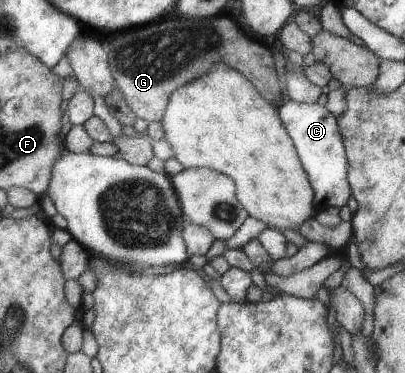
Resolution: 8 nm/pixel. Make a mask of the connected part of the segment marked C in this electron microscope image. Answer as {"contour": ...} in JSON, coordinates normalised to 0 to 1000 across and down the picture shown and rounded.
{"contour":[[[714,265],[694,279],[694,322],[711,346],[731,399],[738,405],[751,453],[768,480],[778,512],[780,563],[832,555],[857,547],[842,542],[847,531],[862,536],[862,499],[857,499],[857,421],[852,418],[849,362],[842,359],[837,319],[817,306],[807,287],[785,276],[741,276]]]}

